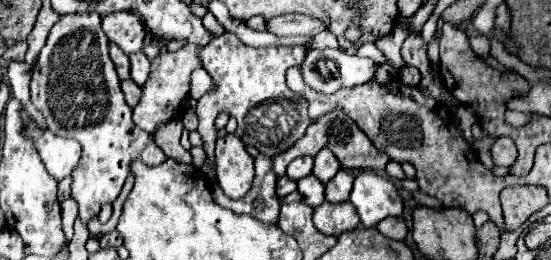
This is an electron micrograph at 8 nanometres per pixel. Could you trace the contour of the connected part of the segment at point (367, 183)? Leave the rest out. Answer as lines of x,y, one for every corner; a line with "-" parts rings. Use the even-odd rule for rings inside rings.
361,172
355,176
349,200
357,208
365,228
379,224
387,216
401,216
403,212
403,200
395,182
375,172

